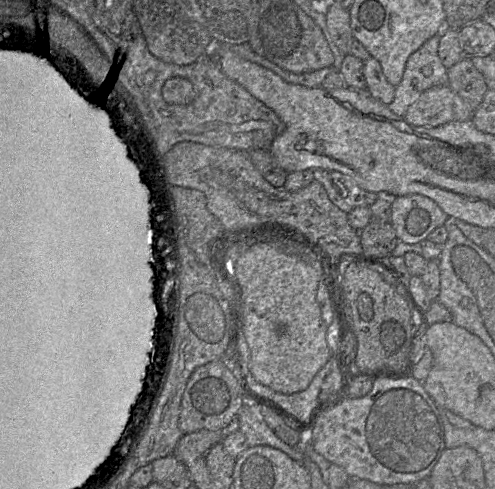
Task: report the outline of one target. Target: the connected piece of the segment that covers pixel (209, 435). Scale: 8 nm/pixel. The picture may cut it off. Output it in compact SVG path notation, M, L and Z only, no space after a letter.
M199 430L184 434L180 438L173 455L184 465L191 465L199 457L205 457L209 449L217 443L222 443L222 432Z

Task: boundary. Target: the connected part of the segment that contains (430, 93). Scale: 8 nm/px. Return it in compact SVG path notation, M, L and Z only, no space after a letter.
M441 85L424 91L403 118L412 126L437 127L451 121L472 120L474 112L448 85Z

